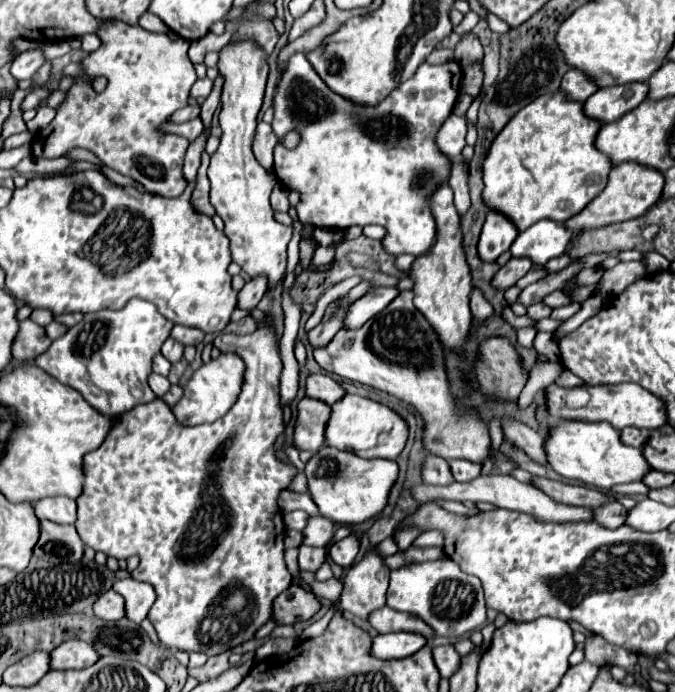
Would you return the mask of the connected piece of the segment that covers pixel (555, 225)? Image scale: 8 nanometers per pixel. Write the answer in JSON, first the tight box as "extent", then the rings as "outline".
{"extent":[510,221,572,265],"outline":[[[538,221],[516,237],[510,251],[512,257],[530,257],[534,265],[544,265],[548,259],[566,253],[572,233],[558,221]]]}

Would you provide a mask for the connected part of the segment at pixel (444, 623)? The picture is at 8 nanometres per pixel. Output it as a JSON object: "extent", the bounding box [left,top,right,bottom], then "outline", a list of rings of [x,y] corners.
{"extent":[386,559,486,637],"outline":[[[452,559],[426,561],[392,571],[392,583],[386,595],[386,605],[396,611],[418,615],[436,635],[462,637],[486,623],[484,591],[478,577],[464,573]]]}

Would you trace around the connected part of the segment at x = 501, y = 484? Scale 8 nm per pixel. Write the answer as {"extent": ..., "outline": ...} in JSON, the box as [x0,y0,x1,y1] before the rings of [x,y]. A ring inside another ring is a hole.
{"extent":[412,475,592,521],"outline":[[[480,475],[472,481],[466,483],[452,483],[446,487],[434,487],[434,485],[416,485],[412,487],[412,495],[420,501],[420,503],[428,503],[432,499],[450,499],[450,501],[488,501],[496,507],[502,509],[510,509],[510,511],[522,511],[522,513],[530,513],[540,521],[590,521],[592,519],[592,509],[586,507],[572,507],[572,505],[562,505],[552,501],[548,495],[544,495],[540,489],[532,487],[530,483],[520,483],[512,477],[504,477],[504,475]]]}

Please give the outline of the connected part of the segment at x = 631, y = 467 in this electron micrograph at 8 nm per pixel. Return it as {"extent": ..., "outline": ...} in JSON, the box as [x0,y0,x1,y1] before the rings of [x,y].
{"extent":[546,421,652,489],"outline":[[[560,421],[552,427],[546,453],[550,467],[564,479],[582,481],[584,485],[596,489],[610,489],[612,485],[642,481],[642,477],[652,469],[640,449],[624,445],[620,441],[620,431],[612,429],[608,423],[588,423],[588,421]]]}

